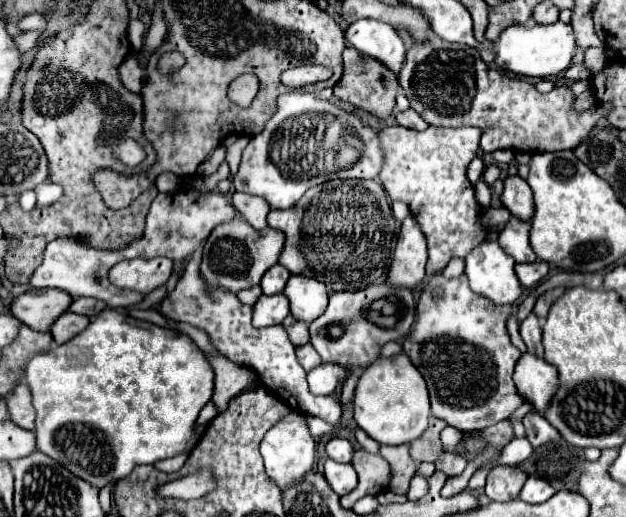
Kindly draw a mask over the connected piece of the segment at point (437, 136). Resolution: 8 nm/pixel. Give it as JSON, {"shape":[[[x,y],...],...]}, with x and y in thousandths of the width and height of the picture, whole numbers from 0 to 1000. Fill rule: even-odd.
{"shape":[[[629,242],[613,246],[604,261],[617,300],[607,331],[610,362],[626,389],[645,389],[655,400],[658,420],[677,447],[684,462],[681,532],[703,528],[722,497],[744,497],[776,462],[776,447],[767,439],[773,404],[760,393],[757,362],[744,342],[744,323],[764,296],[770,253],[760,246],[661,253]]]}

